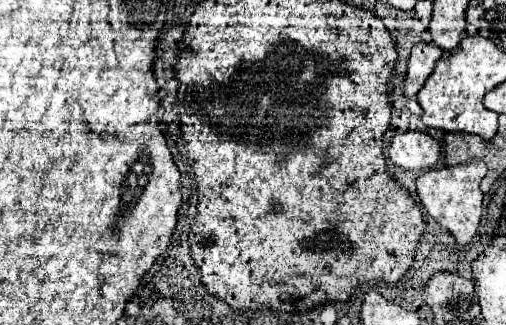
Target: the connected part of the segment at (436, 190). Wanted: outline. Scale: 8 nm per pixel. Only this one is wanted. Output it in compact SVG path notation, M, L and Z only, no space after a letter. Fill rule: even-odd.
M472 160L458 166L448 166L440 170L424 172L416 180L416 192L426 208L426 212L448 232L452 232L458 244L468 244L478 230L480 216L482 216L482 192L480 180L486 176L486 164L482 160Z

